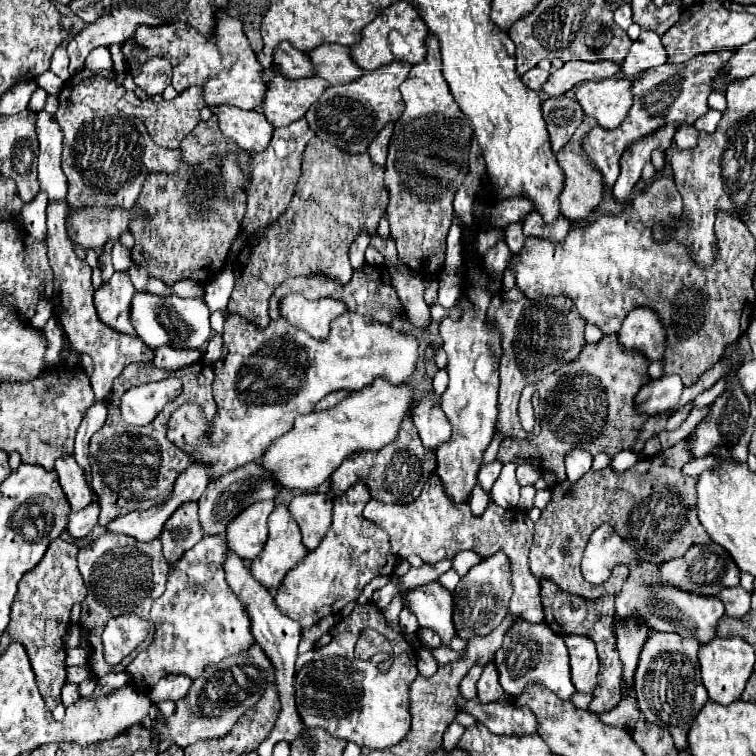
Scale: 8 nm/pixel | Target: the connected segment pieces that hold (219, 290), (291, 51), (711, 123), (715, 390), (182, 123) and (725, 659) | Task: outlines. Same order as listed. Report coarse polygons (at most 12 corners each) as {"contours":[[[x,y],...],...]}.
{"contours":[[[223,268],[205,284],[211,312],[225,310],[233,290],[233,270]],[[275,46],[273,66],[285,78],[315,74],[307,54]],[[710,109],[693,126],[699,132],[711,132],[717,128],[721,112]],[[723,382],[699,394],[693,400],[693,410],[711,404],[723,392]],[[199,88],[175,100],[141,102],[135,92],[117,102],[143,120],[155,144],[175,150],[201,122]],[[743,638],[699,650],[703,686],[717,704],[739,700],[753,672]]]}

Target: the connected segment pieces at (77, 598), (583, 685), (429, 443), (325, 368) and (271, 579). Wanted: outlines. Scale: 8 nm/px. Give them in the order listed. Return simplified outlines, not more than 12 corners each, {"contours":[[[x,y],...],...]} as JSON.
{"contours":[[[55,538],[19,580],[11,636],[53,710],[71,606],[87,590],[77,544]],[[565,636],[577,692],[593,692],[599,672],[595,644]],[[427,396],[413,424],[423,446],[435,450],[451,432],[443,410]],[[351,312],[327,340],[227,316],[213,422],[167,438],[209,480],[329,392],[405,382],[417,338]],[[285,504],[269,516],[269,540],[251,574],[277,590],[307,554]]]}

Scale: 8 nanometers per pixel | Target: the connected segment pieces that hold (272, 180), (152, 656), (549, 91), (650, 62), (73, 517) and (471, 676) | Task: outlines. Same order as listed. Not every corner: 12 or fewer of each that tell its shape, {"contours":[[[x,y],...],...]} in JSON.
{"contours":[[[305,118],[275,128],[251,154],[251,180],[235,154],[221,160],[227,194],[247,194],[253,234],[289,206],[303,150],[315,132]],[[225,536],[171,564],[155,640],[127,666],[149,692],[255,644],[225,580]],[[573,60],[555,70],[541,92],[561,96],[587,80],[619,72],[613,62]],[[641,32],[621,62],[625,76],[637,76],[663,62],[655,32]],[[99,504],[67,516],[67,532],[85,538],[99,520]],[[471,666],[459,684],[463,698],[475,698],[481,666]]]}

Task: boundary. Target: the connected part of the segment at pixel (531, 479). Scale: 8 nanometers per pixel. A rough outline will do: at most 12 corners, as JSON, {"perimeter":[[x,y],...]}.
{"perimeter":[[529,462],[517,466],[517,480],[521,486],[535,484],[541,470]]}

